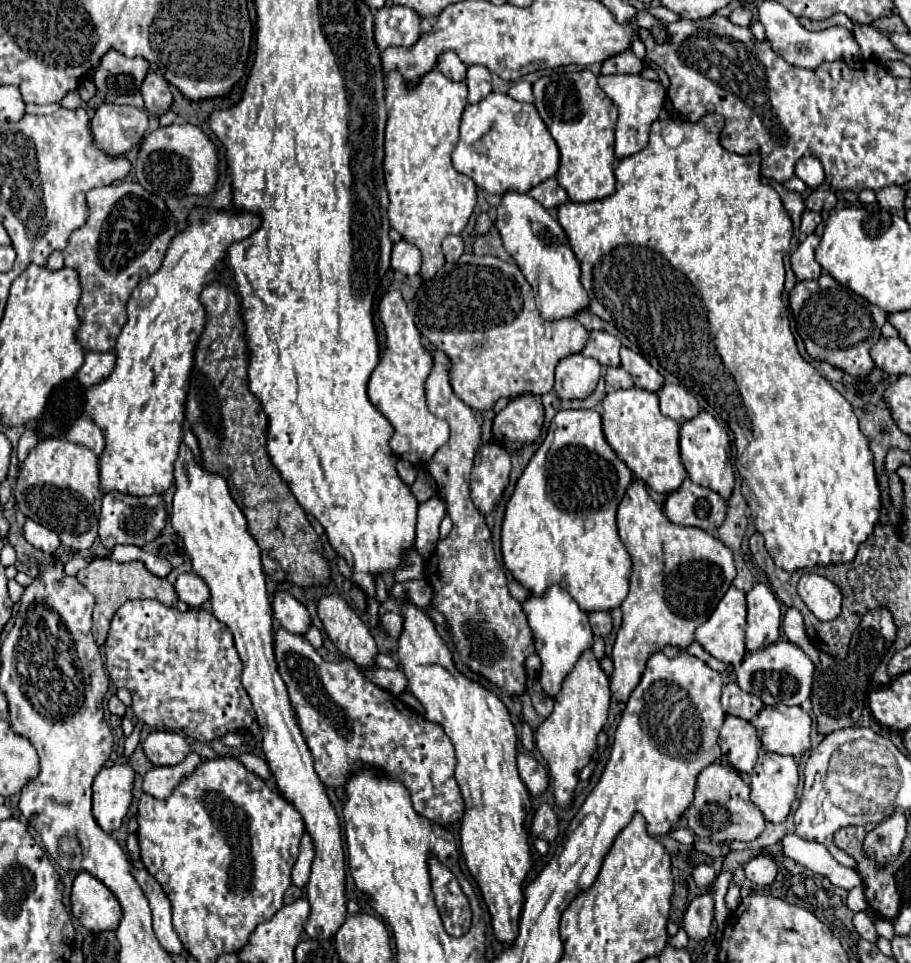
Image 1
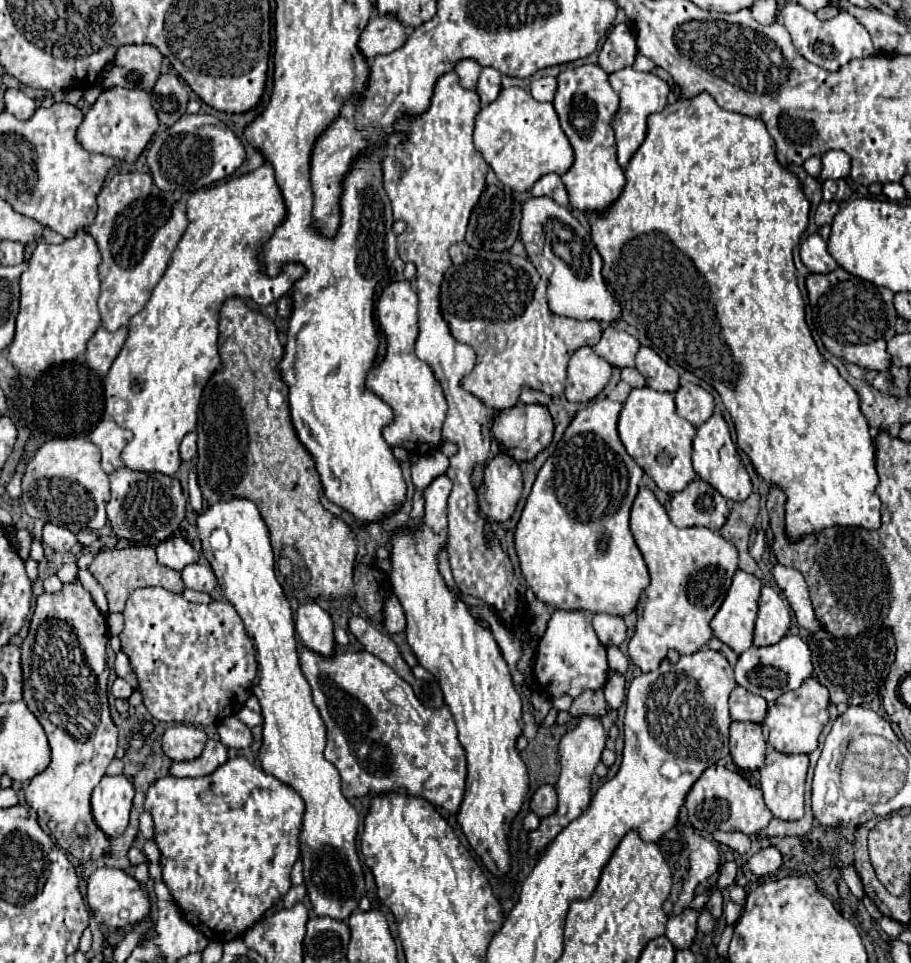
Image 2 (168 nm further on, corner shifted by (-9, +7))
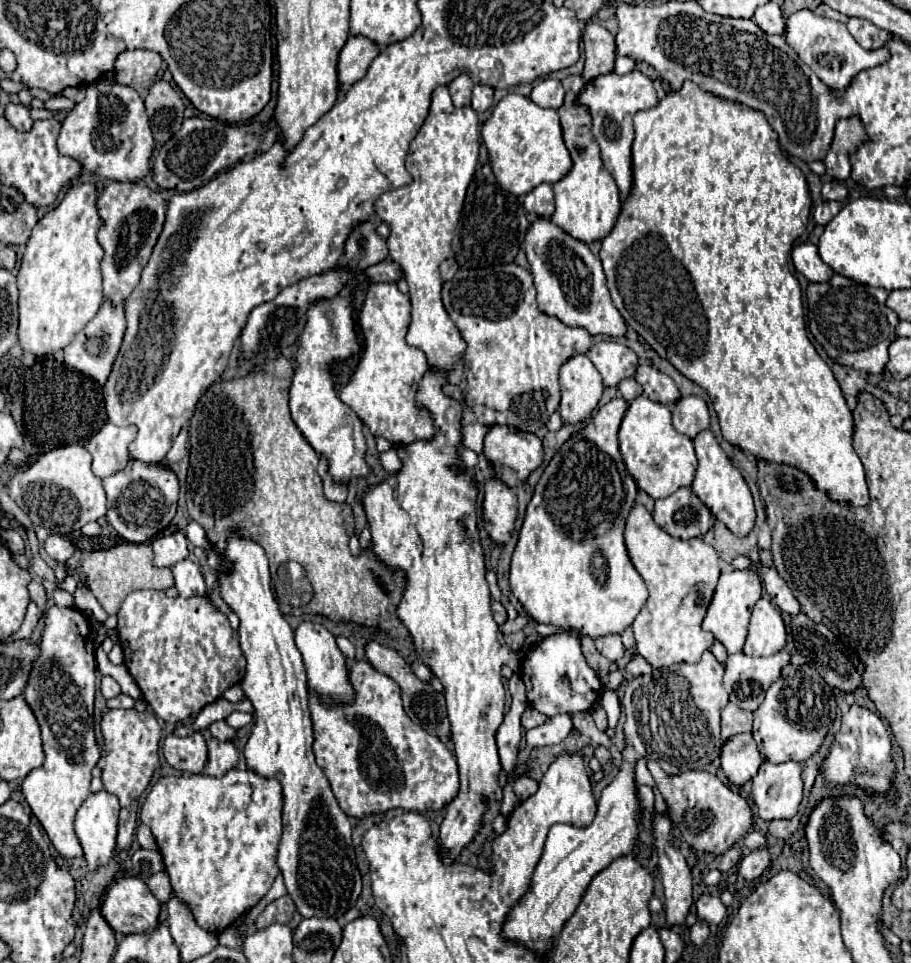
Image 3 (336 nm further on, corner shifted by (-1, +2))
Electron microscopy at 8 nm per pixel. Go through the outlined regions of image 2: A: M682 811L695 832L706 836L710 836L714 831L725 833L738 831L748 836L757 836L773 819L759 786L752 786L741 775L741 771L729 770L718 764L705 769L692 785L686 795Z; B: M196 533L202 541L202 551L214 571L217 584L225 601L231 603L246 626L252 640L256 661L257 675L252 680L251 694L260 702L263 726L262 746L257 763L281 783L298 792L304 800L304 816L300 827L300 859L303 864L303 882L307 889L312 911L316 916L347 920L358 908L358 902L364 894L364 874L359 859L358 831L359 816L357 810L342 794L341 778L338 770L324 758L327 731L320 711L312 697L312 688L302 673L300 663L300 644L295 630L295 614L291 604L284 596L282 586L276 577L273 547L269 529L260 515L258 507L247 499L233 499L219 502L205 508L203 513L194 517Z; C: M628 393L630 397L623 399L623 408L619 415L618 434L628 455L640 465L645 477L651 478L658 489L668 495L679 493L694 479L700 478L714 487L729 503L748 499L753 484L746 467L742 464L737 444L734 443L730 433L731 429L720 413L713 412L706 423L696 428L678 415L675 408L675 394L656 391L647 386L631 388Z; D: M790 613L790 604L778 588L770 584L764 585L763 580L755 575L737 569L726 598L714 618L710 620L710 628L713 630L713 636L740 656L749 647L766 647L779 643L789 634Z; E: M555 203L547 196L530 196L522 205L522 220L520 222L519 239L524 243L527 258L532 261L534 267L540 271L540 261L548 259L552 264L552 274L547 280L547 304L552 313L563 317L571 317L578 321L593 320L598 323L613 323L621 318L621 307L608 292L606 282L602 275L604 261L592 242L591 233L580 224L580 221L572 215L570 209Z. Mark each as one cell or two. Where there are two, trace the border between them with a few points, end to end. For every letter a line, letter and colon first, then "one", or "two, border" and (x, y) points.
A: one
B: one
C: two, border (697, 428), (692, 439), (690, 453), (693, 471), (697, 477)
D: two, border (764, 585), (758, 598), (758, 608), (752, 632), (753, 645)
E: one

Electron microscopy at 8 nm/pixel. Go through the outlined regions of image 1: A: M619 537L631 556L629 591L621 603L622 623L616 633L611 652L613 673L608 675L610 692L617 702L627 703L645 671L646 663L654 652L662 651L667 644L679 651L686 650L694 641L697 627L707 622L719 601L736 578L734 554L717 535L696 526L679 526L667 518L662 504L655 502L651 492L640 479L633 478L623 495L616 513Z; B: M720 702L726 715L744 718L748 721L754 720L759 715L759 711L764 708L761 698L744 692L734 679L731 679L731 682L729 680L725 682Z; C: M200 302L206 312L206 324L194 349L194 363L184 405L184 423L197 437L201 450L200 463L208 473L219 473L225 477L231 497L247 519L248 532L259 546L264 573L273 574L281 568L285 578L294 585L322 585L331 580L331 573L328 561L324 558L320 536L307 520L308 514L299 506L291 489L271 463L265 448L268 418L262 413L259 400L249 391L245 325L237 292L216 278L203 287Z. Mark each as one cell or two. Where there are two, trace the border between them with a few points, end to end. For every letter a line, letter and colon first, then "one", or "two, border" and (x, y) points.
A: one
B: one
C: one

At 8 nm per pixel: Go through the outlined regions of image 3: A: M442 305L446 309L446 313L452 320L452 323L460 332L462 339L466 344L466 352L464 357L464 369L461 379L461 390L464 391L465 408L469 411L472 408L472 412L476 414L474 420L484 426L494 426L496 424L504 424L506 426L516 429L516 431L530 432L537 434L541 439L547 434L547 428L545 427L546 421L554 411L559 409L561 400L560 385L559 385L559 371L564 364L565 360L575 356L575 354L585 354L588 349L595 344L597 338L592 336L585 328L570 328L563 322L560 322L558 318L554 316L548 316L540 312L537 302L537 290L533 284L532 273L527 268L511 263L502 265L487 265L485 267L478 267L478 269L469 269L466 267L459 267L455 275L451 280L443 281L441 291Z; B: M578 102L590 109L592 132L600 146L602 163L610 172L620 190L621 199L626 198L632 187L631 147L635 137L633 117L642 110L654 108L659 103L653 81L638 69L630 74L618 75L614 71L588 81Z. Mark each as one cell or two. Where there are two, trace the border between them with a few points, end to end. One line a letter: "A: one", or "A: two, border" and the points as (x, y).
A: one
B: one

